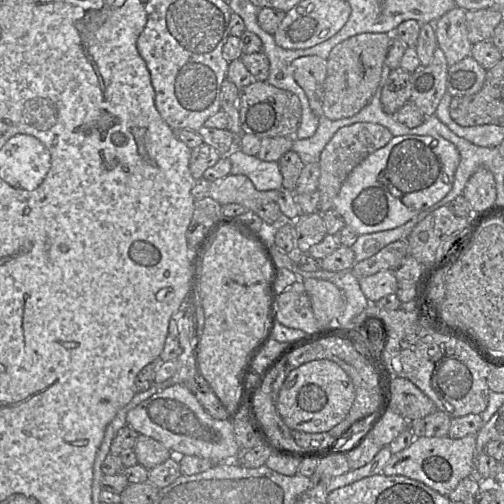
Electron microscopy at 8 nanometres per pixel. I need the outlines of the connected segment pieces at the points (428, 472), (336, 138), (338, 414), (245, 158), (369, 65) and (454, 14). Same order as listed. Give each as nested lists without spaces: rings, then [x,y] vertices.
[[[476,435],[455,439],[443,437],[415,437],[402,451],[392,454],[382,470],[385,476],[405,476],[447,496],[459,482],[474,473]]]
[[[359,122],[337,130],[322,150],[318,162],[320,167],[318,181],[320,201],[317,212],[323,214],[334,208],[334,200],[351,171],[370,154],[387,145],[392,137],[393,135],[386,127],[370,122]]]
[[[316,359],[290,371],[277,396],[277,411],[290,430],[327,432],[342,422],[355,400],[355,388],[347,373],[335,362]]]
[[[235,147],[228,155],[232,175],[245,175],[259,191],[279,190],[283,176],[276,161],[263,161],[257,155],[245,154]]]
[[[361,33],[336,45],[326,60],[327,70],[323,92],[323,116],[330,120],[351,117],[363,109],[373,97],[380,79],[389,44],[393,38],[388,33]]]
[[[455,7],[434,23],[437,45],[445,54],[448,66],[471,55],[468,39],[466,10]]]

